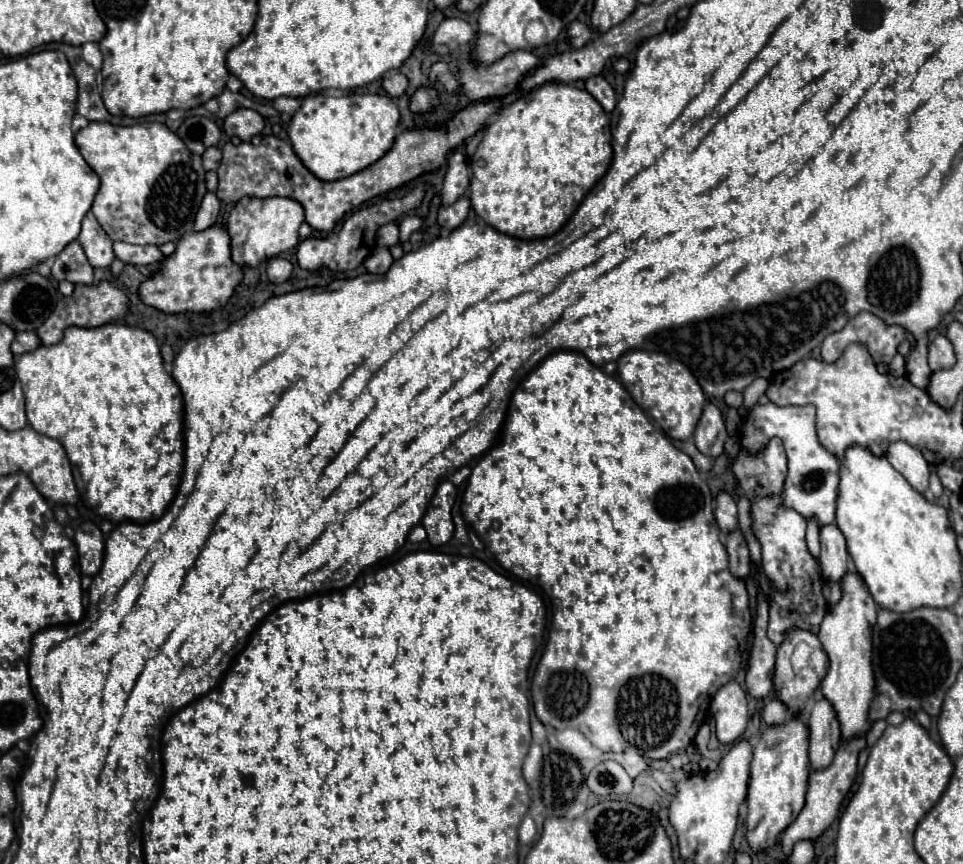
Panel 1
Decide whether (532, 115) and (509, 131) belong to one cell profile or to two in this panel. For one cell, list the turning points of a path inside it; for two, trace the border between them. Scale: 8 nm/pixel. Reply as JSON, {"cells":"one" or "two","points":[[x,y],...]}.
{"cells":"one","points":[[516,123],[506,119]]}

